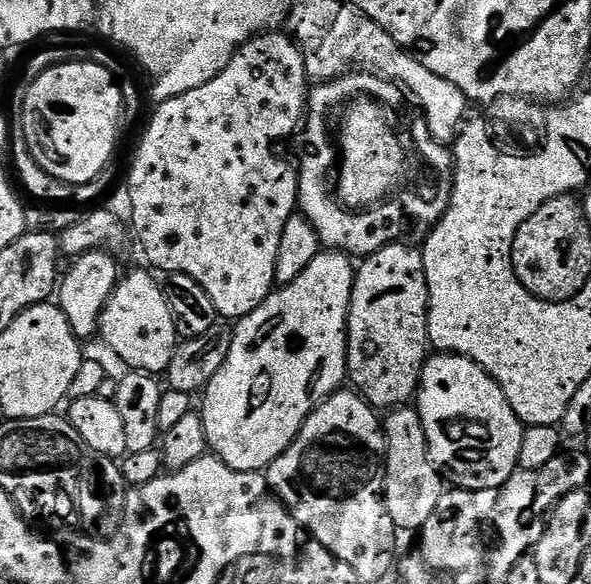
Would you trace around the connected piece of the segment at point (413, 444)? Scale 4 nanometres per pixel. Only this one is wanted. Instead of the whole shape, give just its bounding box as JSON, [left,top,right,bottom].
[384,407,443,531]

